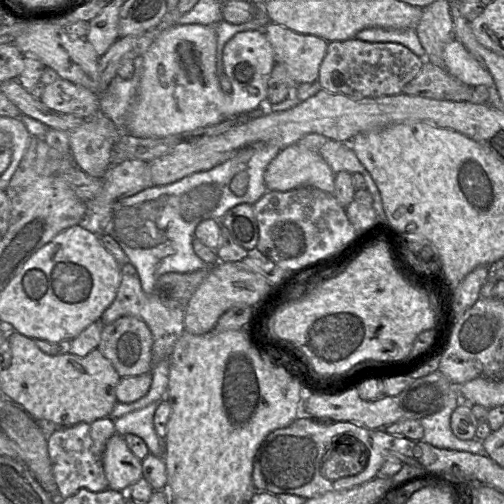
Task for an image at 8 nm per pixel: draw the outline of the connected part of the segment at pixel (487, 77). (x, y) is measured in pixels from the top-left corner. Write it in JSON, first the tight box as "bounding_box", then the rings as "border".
{"bounding_box":[444,39,492,86],"border":[[[457,39],[450,41],[444,48],[446,71],[468,86],[492,84],[491,74],[469,53]]]}

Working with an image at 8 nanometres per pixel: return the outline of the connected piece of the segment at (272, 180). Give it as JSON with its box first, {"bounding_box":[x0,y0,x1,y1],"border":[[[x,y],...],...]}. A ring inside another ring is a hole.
{"bounding_box":[264,143,334,194],"border":[[[295,143],[281,149],[271,160],[264,172],[264,182],[268,191],[314,187],[333,194],[334,176],[318,151]]]}

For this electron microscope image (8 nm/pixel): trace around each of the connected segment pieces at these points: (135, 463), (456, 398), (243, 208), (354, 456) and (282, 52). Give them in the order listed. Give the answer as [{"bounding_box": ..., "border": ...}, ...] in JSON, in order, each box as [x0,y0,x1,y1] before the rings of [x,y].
[{"bounding_box":[103,433,142,492],"border":[[[114,433],[106,443],[103,469],[108,487],[127,492],[131,485],[142,478],[142,463],[129,449],[124,436]]]},{"bounding_box":[420,388,486,455],"border":[[[458,388],[447,397],[446,405],[439,411],[420,419],[424,428],[422,441],[435,447],[466,451],[477,455],[486,455],[483,440],[473,438],[461,440],[457,438],[450,427],[450,419],[453,411],[460,405],[462,399]]]},{"bounding_box":[218,203,259,251],"border":[[[247,203],[236,205],[218,221],[228,229],[239,246],[247,251],[256,249],[259,230],[252,205]]]},{"bounding_box":[321,436,369,480],"border":[[[354,436],[341,437],[336,448],[323,456],[321,474],[329,480],[356,475],[364,470],[369,458],[367,447]]]},{"bounding_box":[263,22,329,85],"border":[[[269,22],[263,31],[273,48],[275,62],[283,64],[298,85],[318,80],[329,42],[315,35],[296,33],[273,22]]]}]

